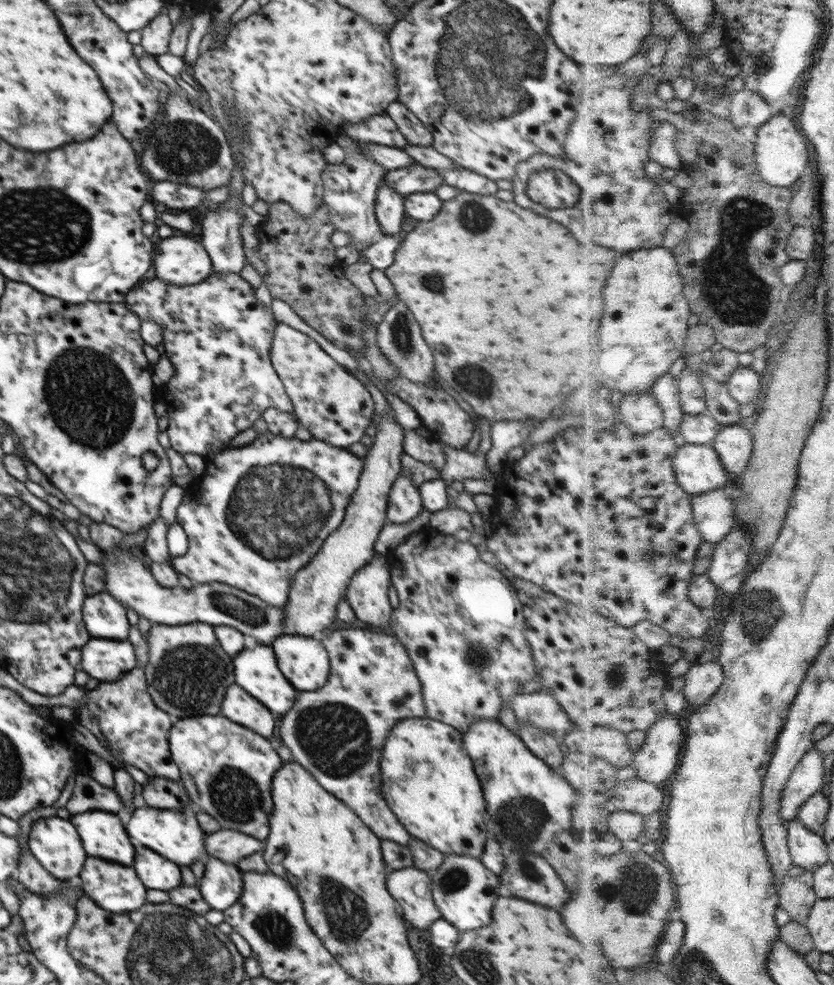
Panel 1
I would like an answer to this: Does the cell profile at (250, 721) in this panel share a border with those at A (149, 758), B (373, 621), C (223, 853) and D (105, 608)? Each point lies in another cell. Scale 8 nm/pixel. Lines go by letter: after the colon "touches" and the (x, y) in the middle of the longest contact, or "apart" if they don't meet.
A: apart
B: apart
C: apart
D: apart

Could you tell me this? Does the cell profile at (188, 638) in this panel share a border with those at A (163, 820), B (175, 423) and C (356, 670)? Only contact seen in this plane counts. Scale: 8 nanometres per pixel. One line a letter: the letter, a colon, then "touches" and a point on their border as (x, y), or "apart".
A: apart
B: apart
C: apart

